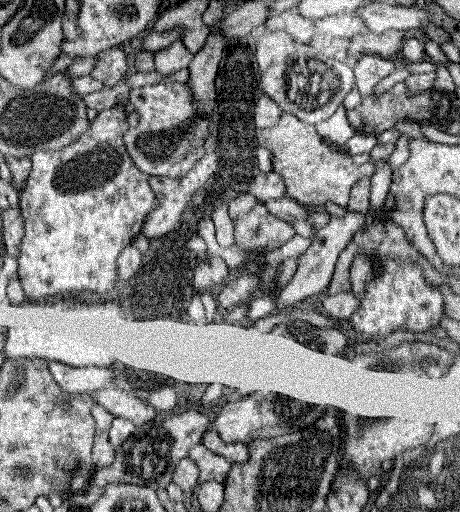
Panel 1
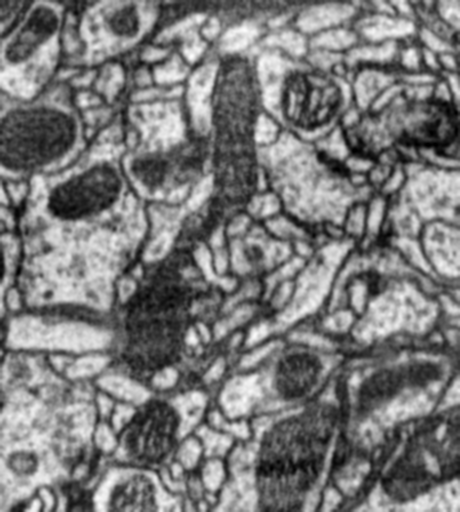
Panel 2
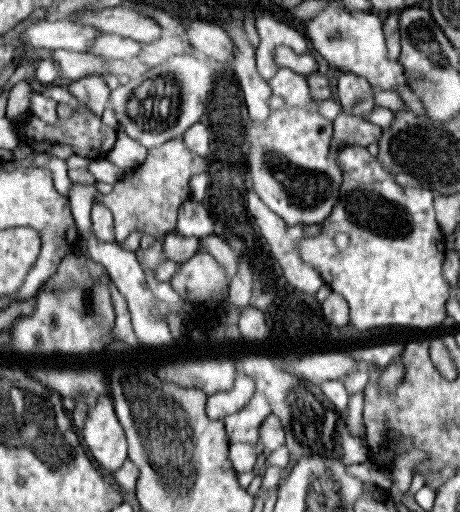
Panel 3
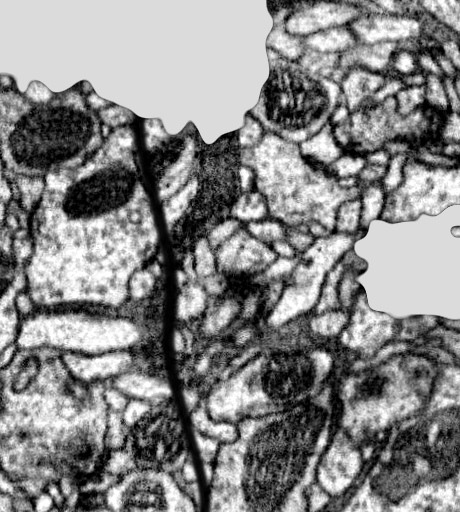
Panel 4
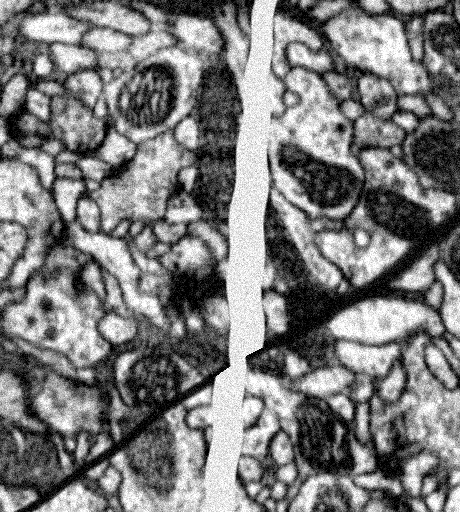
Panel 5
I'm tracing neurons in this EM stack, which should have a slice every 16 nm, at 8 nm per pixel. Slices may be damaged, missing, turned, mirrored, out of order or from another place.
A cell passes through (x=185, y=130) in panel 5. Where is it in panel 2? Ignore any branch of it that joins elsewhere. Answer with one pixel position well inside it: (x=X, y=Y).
(x=265, y=131)

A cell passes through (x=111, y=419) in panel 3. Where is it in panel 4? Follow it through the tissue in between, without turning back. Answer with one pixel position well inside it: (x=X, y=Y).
(x=342, y=464)

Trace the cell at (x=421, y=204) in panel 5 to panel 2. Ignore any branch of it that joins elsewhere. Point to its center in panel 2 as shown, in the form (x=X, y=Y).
(x=82, y=229)

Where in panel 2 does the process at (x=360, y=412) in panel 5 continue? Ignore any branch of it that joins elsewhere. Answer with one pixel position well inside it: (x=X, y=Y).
(x=106, y=441)

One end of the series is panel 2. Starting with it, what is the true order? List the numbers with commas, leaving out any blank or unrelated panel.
2, 1, 4, 3, 5

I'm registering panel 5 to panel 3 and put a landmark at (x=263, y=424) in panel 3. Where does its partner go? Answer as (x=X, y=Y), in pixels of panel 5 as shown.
(x=272, y=439)

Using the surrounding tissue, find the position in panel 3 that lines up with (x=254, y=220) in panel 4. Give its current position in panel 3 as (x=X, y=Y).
(x=190, y=236)

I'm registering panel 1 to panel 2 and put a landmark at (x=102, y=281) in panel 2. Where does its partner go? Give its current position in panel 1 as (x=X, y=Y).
(x=105, y=258)

